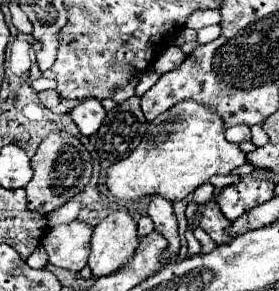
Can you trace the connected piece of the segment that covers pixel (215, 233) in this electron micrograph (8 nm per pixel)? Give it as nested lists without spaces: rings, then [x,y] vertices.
[[[211,200],[205,204],[203,212],[201,212],[201,222],[199,226],[213,238],[213,242],[217,246],[221,244],[229,244],[233,240],[231,234],[225,234],[225,230],[231,226],[231,222],[221,214],[221,210],[217,208],[217,204]]]

